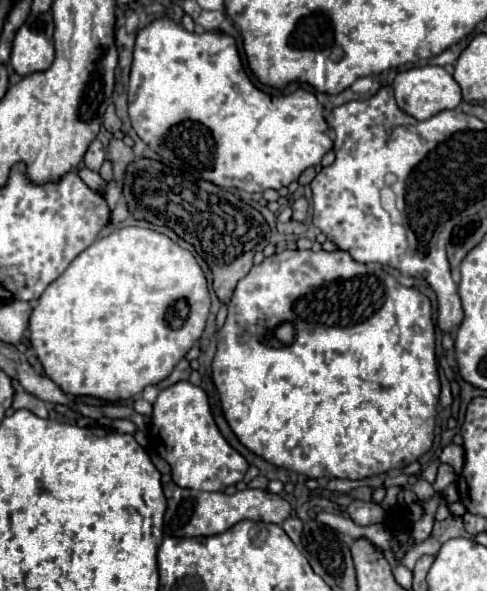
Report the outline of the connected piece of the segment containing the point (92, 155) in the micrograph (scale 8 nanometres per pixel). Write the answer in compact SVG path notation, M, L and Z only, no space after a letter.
M95 139L95 141L89 145L83 163L85 163L85 167L89 167L89 169L93 169L93 171L99 171L99 167L101 167L103 161L105 161L105 149L103 149L101 141Z

